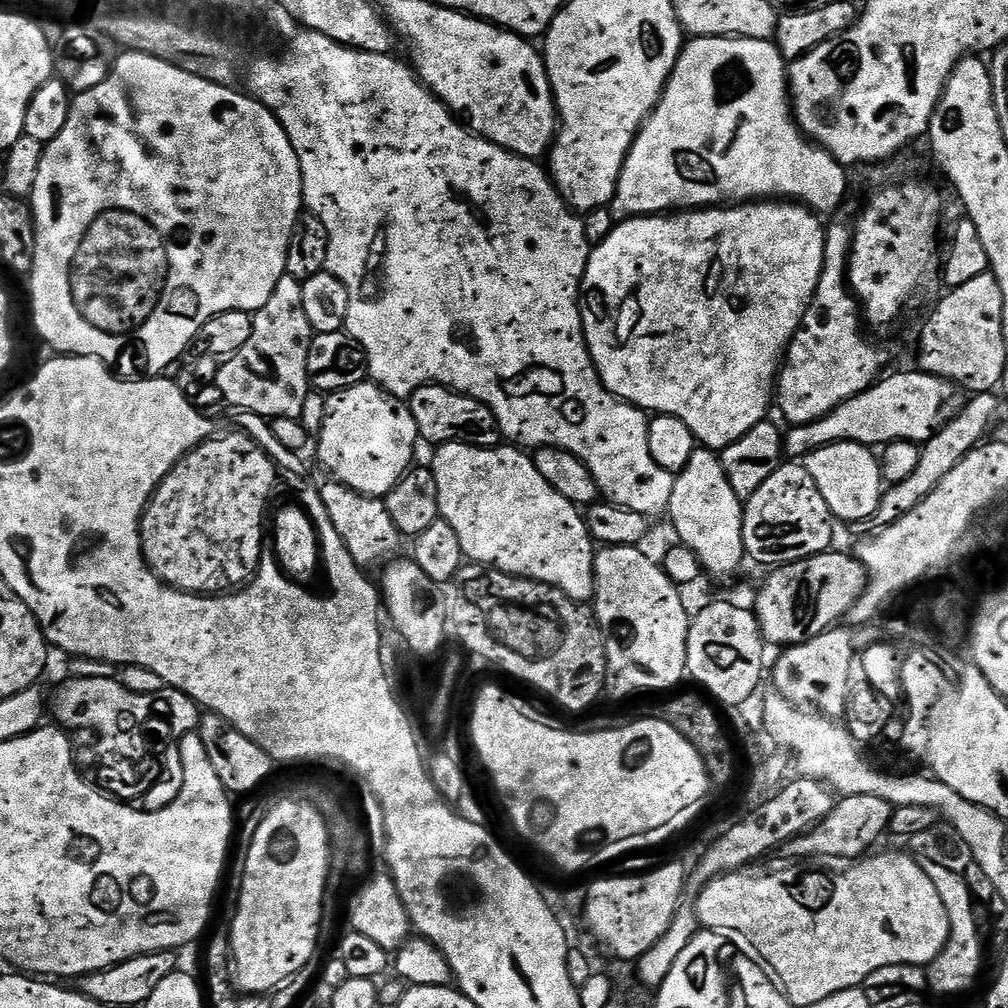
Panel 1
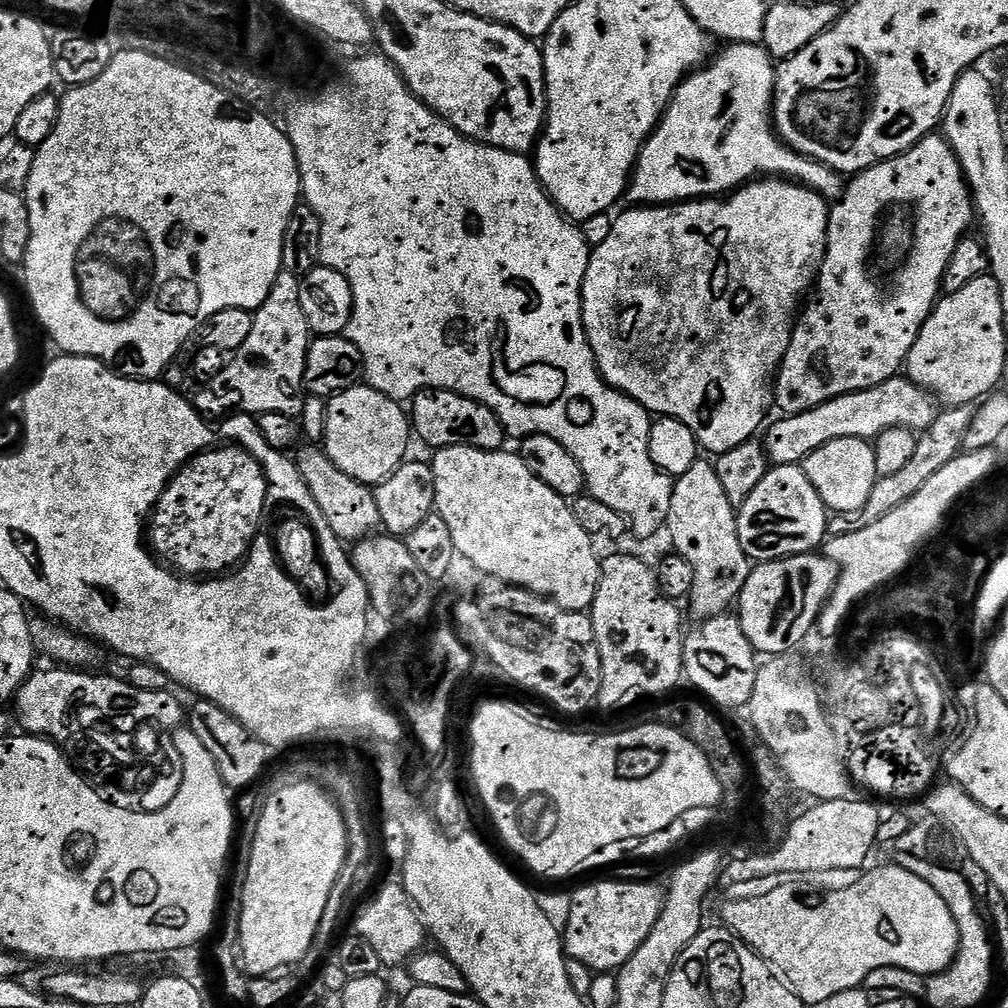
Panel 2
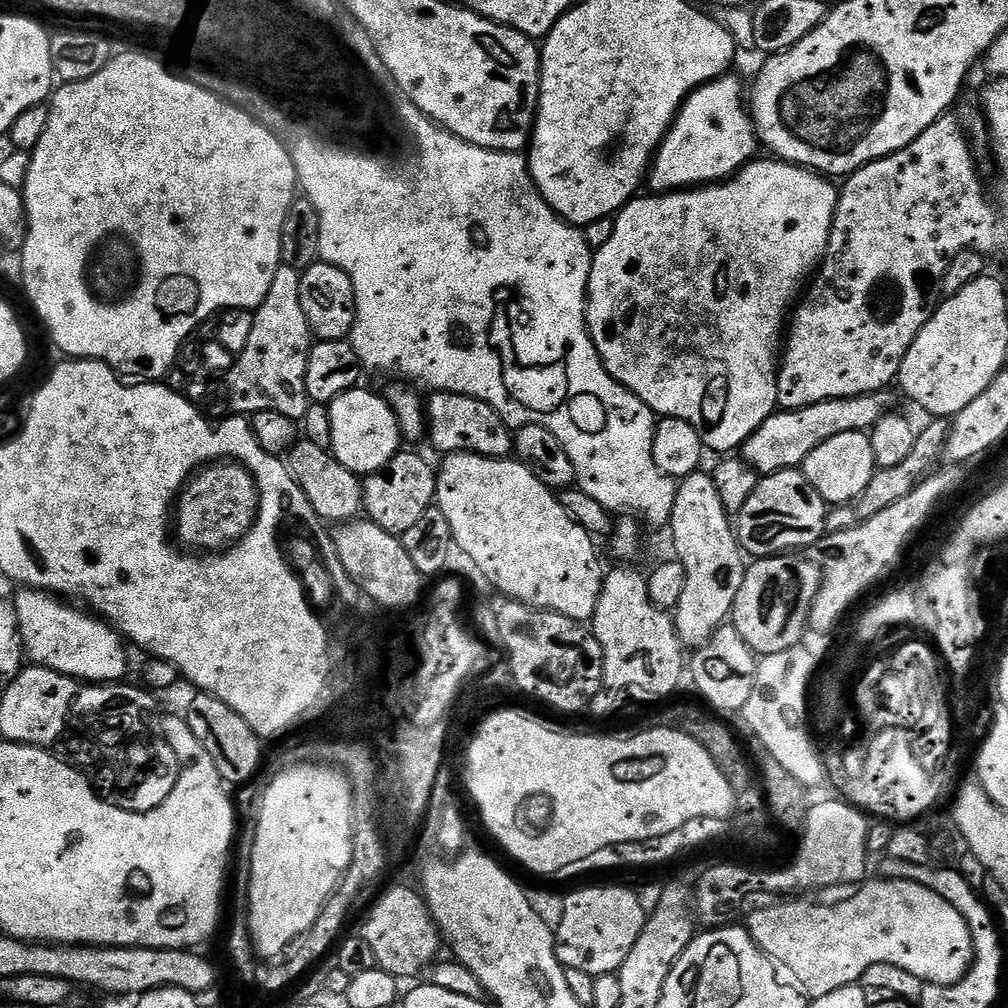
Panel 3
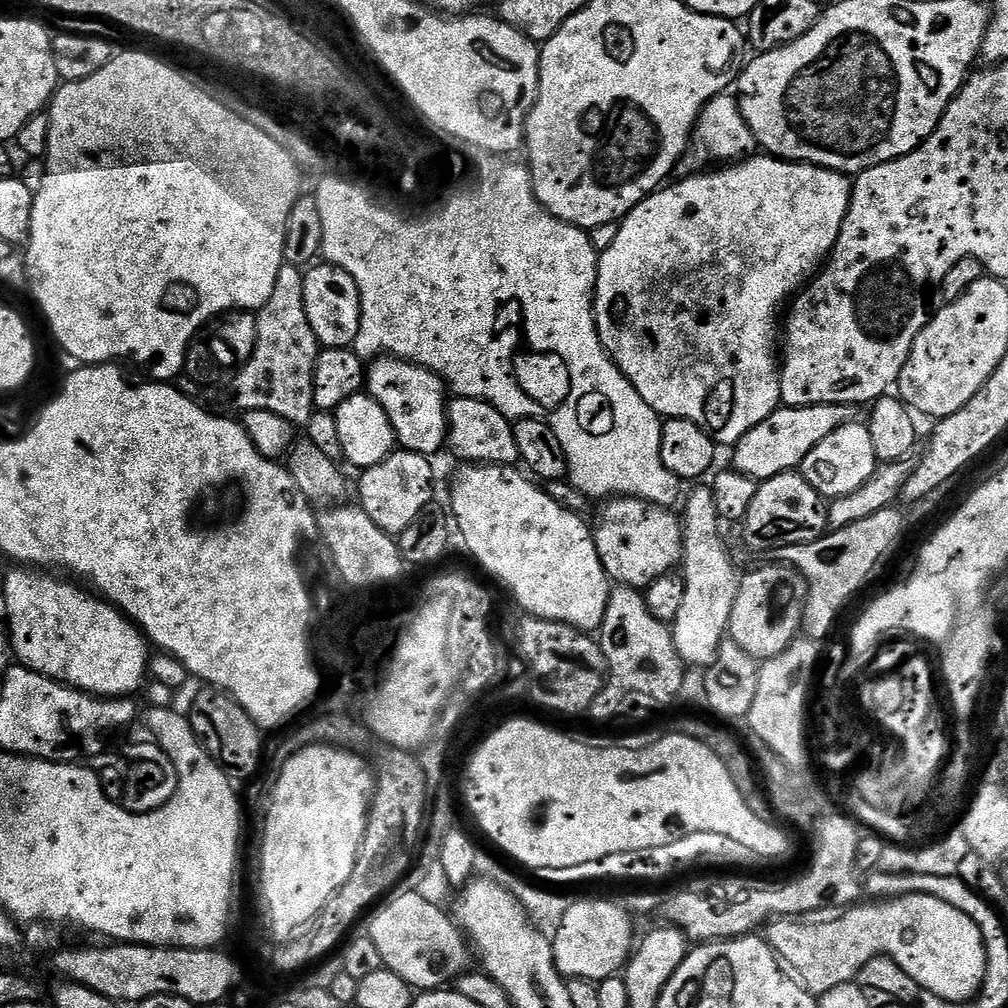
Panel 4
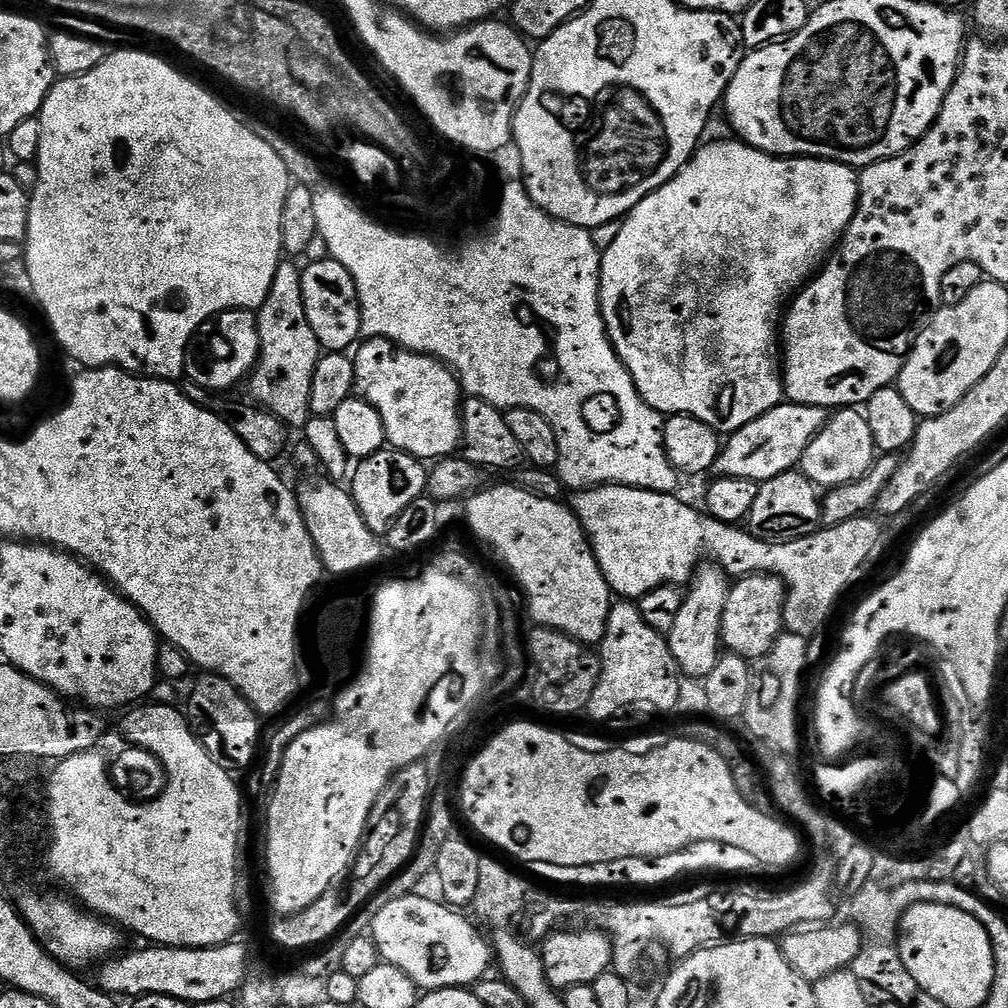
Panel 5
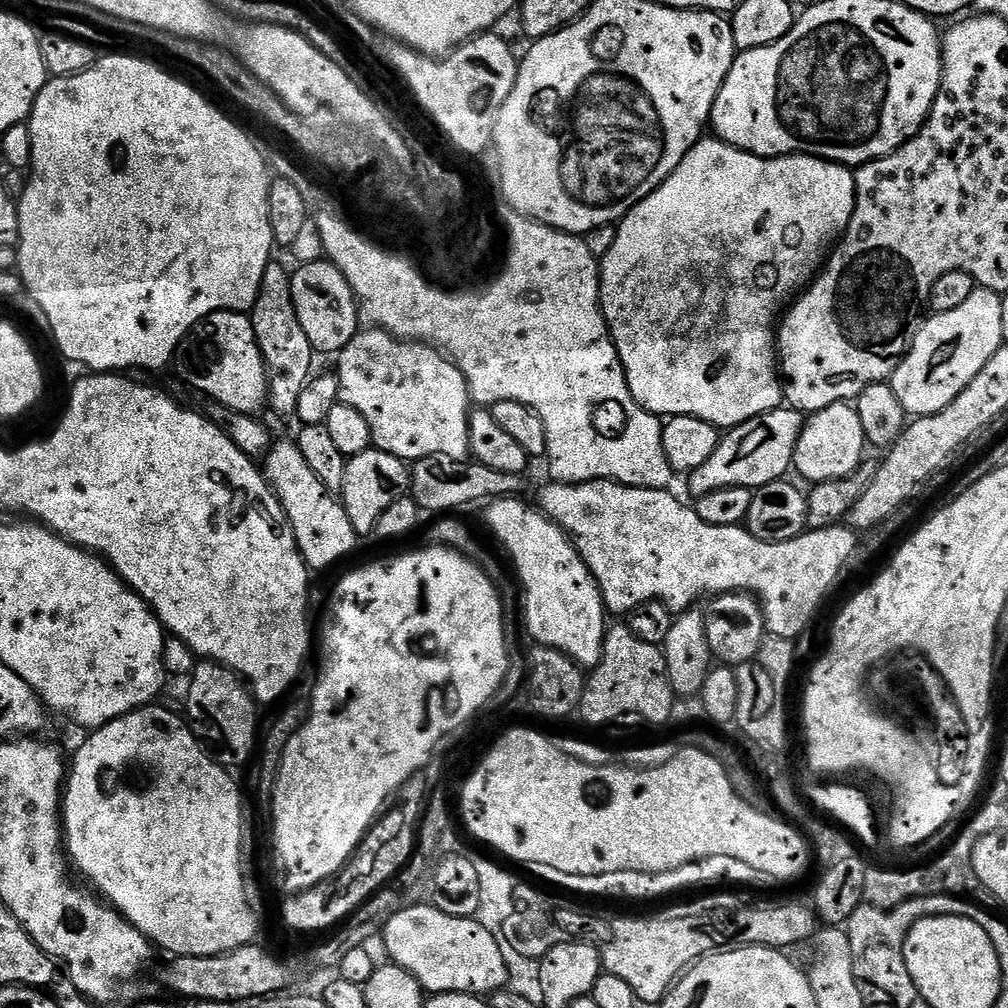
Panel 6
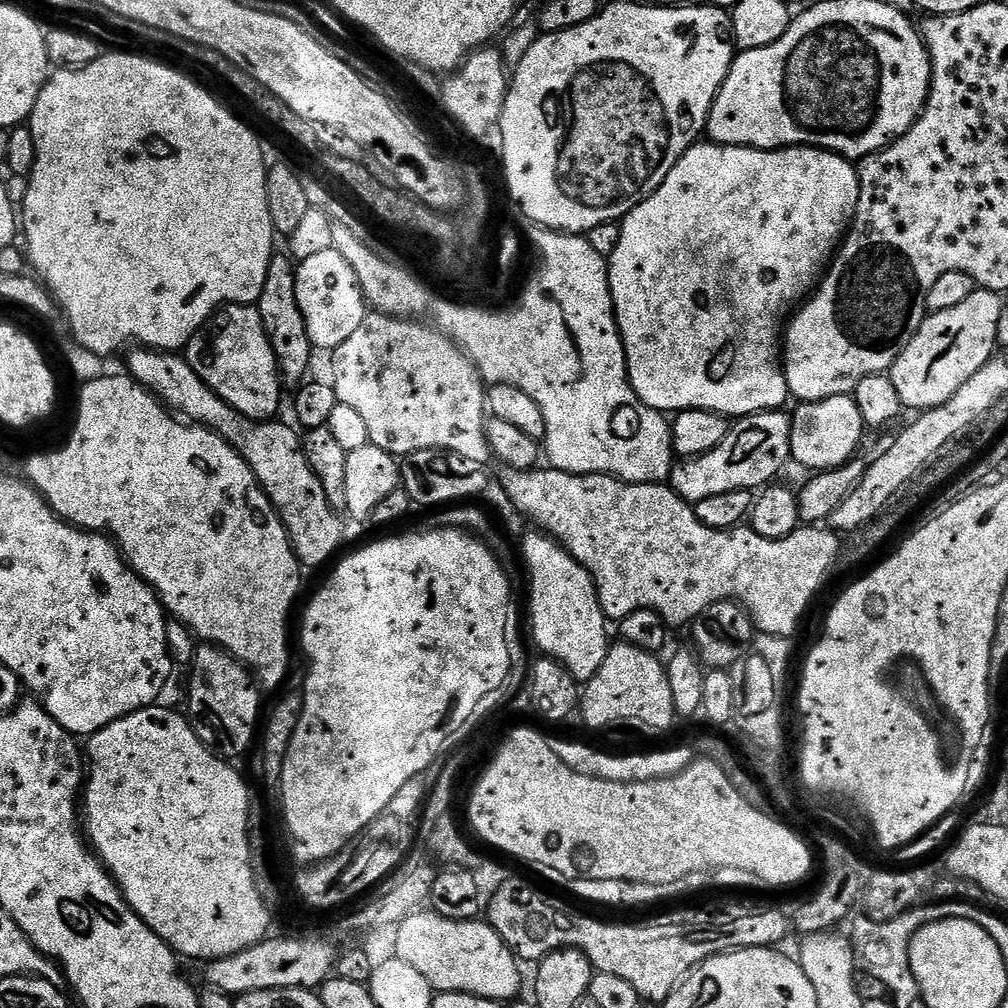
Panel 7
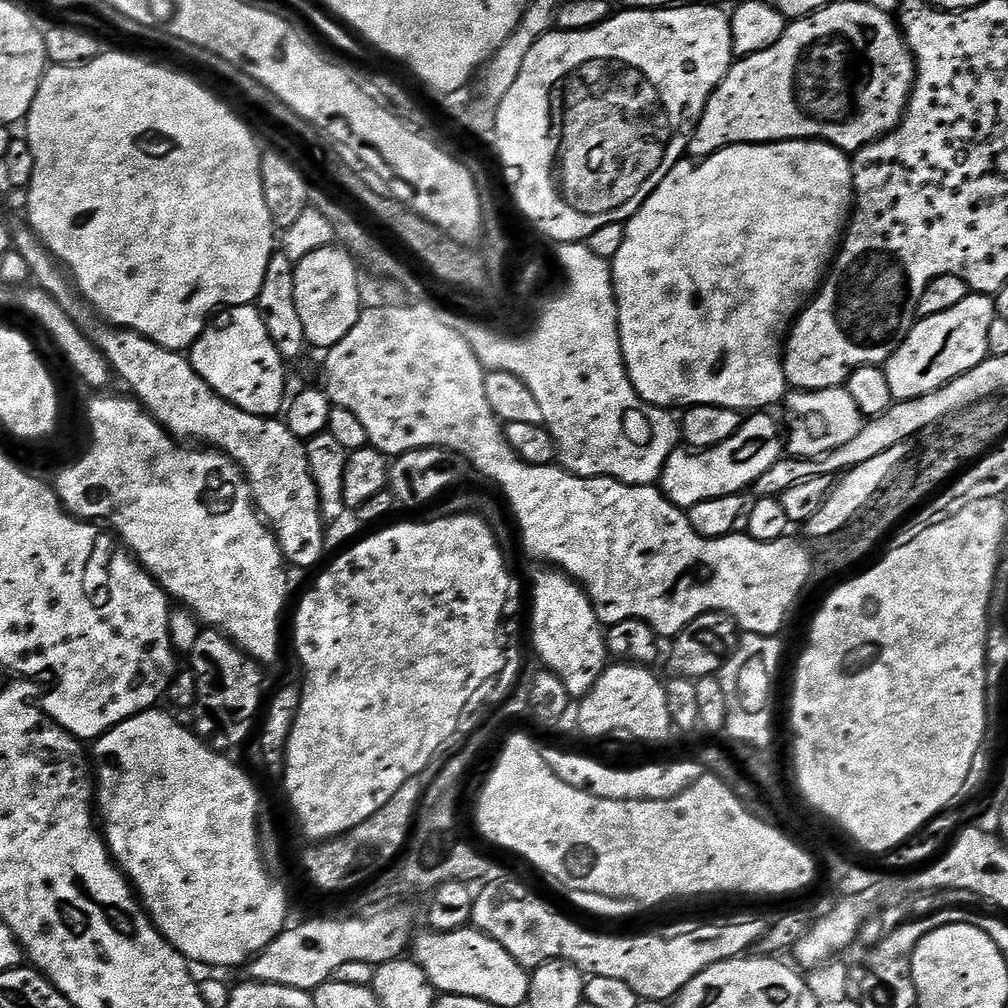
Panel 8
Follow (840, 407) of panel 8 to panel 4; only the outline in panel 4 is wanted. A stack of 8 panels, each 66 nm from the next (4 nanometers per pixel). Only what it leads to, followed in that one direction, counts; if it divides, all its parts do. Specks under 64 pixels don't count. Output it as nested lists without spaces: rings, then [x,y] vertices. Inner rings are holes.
[[[856,423],[844,424],[834,430],[834,434],[822,438],[822,442],[818,442],[800,464],[799,475],[810,482],[810,486],[814,486],[814,490],[818,490],[822,497],[835,498],[854,494],[854,490],[858,490],[858,486],[862,486],[862,482],[866,482],[866,478],[874,474],[878,461],[874,454],[874,442],[870,442],[870,430],[867,423]]]

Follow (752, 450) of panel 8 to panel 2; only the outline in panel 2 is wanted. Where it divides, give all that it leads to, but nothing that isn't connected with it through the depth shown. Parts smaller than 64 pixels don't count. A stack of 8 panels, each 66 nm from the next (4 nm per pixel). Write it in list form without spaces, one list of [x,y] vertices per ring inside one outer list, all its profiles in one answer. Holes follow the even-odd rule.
[[[897,374],[891,380],[873,388],[842,394],[816,408],[800,412],[797,416],[785,415],[780,418],[784,420],[778,421],[772,429],[771,427],[767,429],[768,459],[773,465],[799,465],[811,452],[838,438],[858,438],[872,442],[878,434],[882,434],[882,430],[891,428],[923,430],[932,425],[937,411],[938,401],[931,392],[920,388],[913,380]]]

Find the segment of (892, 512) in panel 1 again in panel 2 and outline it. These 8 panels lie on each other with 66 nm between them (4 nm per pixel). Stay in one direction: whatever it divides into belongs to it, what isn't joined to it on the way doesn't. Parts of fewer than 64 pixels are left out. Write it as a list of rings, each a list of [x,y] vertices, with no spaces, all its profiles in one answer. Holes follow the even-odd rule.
[[[957,404],[937,411],[932,425],[919,433],[918,446],[914,449],[910,463],[895,474],[879,477],[874,490],[870,490],[870,498],[866,498],[866,506],[862,506],[862,510],[833,515],[828,521],[828,536],[854,534],[854,530],[866,530],[866,526],[882,522],[882,518],[886,518],[890,510],[898,510],[902,502],[914,498],[914,494],[918,494],[918,490],[922,490],[922,486],[926,486],[926,482],[930,482],[930,478],[934,478],[934,474],[938,474],[938,470],[942,470],[946,462],[961,455],[964,439],[975,413],[976,408],[970,404]]]

